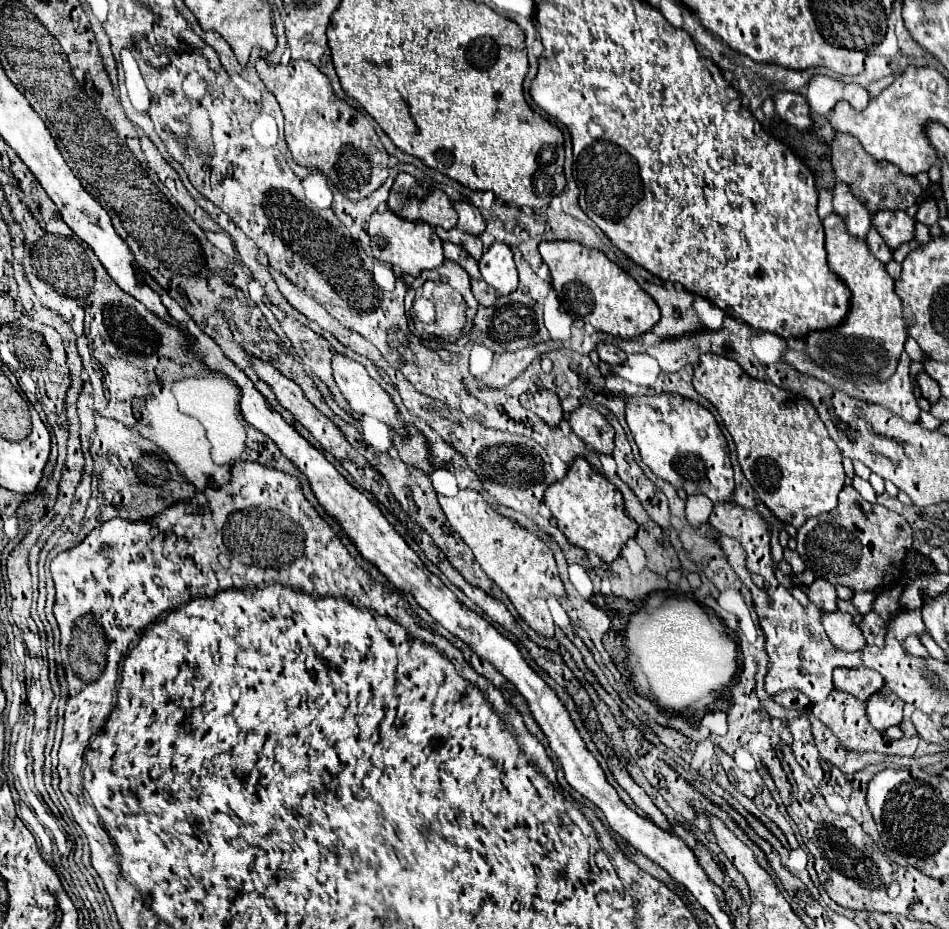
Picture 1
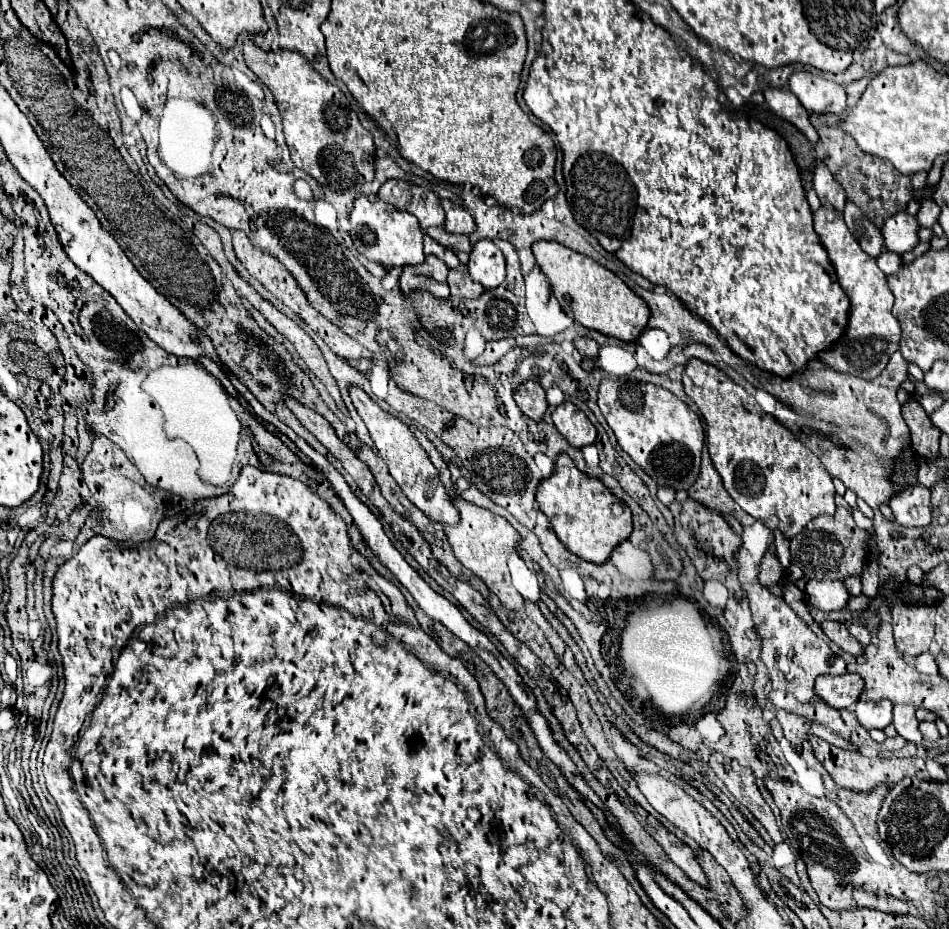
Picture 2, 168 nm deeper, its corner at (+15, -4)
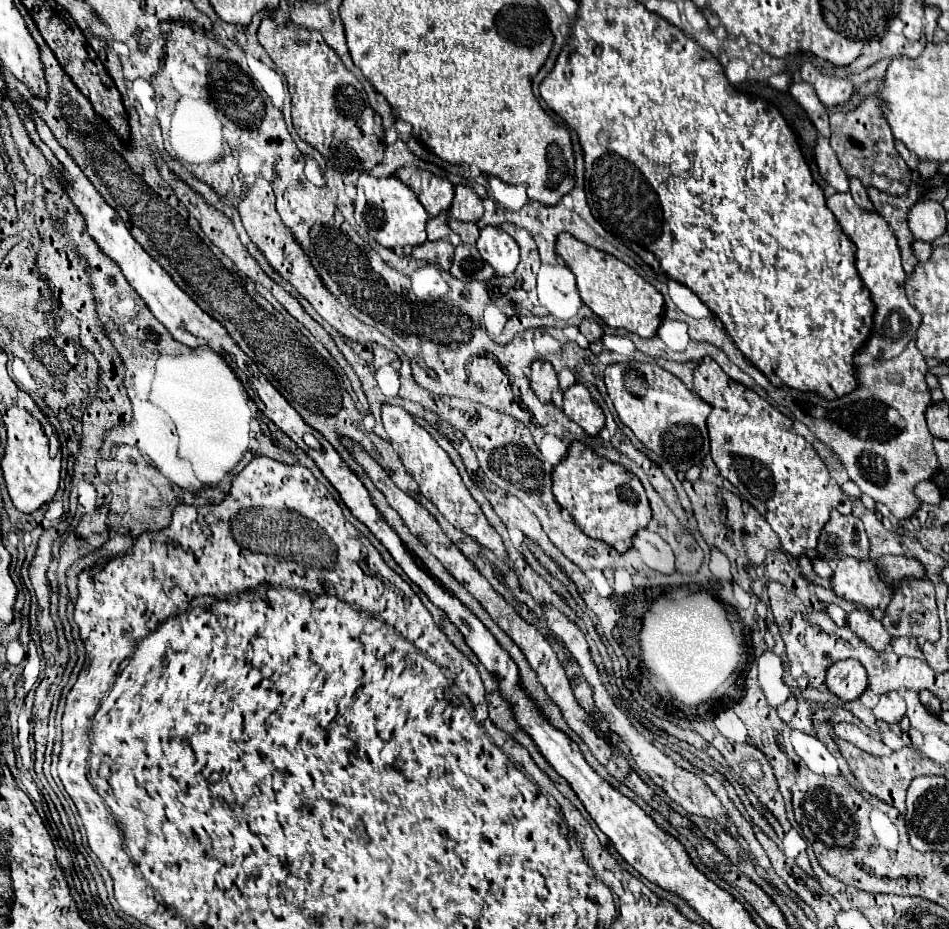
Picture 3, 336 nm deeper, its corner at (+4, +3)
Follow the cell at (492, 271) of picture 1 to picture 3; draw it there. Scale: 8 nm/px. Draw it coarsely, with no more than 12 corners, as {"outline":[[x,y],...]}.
{"outline":[[497,226],[477,240],[483,260],[497,276],[511,276],[519,264],[517,242]]}

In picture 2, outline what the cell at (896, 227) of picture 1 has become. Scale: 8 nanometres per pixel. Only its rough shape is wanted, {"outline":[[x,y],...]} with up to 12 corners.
{"outline":[[900,211],[882,227],[884,245],[894,253],[918,243],[916,217]]}

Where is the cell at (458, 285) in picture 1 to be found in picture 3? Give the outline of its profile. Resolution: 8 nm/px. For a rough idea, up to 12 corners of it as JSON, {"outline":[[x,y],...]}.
{"outline":[[447,240],[413,248],[413,258],[451,268],[453,246]]}

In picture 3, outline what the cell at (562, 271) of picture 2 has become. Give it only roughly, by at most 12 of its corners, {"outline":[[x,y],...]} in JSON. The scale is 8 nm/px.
{"outline":[[559,234],[581,300],[611,328],[655,336],[663,296],[611,254]]}

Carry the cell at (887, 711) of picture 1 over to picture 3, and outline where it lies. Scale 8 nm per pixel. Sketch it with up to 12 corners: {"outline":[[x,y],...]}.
{"outline":[[899,692],[879,696],[873,708],[877,720],[887,724],[905,716],[905,702]]}

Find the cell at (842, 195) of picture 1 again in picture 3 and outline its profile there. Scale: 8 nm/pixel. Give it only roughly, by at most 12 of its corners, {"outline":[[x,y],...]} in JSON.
{"outline":[[819,136],[815,160],[819,174],[837,192],[849,192],[843,172],[827,138]]}

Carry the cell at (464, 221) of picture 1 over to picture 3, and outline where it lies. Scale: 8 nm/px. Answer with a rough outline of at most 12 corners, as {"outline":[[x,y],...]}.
{"outline":[[455,186],[447,216],[461,222],[477,222],[483,204],[473,188]]}

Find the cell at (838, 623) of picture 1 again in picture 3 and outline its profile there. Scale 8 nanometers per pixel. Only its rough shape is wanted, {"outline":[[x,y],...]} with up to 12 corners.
{"outline":[[867,610],[847,616],[847,626],[871,648],[885,650],[891,636]]}

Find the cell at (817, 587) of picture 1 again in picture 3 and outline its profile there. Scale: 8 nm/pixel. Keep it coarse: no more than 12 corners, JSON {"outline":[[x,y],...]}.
{"outline":[[837,560],[837,598],[885,610],[891,590],[875,564]]}

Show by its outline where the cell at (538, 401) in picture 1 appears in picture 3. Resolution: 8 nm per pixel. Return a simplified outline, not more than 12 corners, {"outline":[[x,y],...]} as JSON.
{"outline":[[545,360],[531,364],[531,390],[549,404],[559,388],[555,370]]}

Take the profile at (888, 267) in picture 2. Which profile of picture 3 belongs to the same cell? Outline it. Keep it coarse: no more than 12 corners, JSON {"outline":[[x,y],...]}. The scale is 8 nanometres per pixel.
{"outline":[[913,242],[915,258],[927,262],[931,256],[929,242]]}

